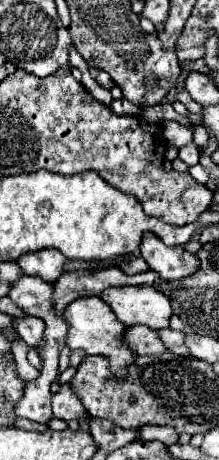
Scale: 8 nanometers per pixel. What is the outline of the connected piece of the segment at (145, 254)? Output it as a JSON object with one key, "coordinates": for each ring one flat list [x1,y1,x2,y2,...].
{"coordinates":[[146,232,140,246,142,258,148,262,150,270,158,272,162,280,182,280,198,268,194,254,186,252,182,246,166,246,158,236]]}

